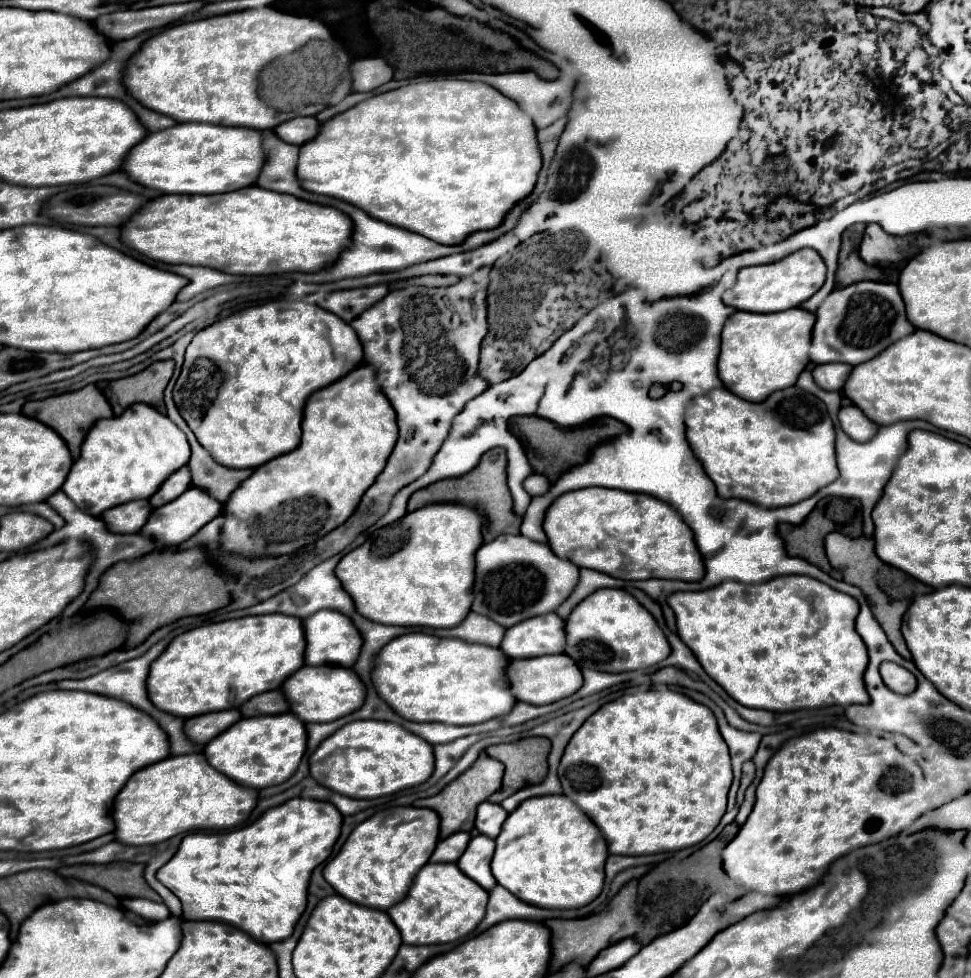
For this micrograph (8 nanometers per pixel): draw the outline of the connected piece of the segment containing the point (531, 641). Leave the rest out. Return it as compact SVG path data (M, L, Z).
M557 614L535 616L509 628L501 646L509 658L537 658L565 652L565 622Z

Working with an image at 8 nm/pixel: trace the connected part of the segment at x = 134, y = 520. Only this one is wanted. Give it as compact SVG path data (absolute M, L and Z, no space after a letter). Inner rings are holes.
M133 500L117 508L109 508L101 520L113 534L137 534L151 514L149 500Z

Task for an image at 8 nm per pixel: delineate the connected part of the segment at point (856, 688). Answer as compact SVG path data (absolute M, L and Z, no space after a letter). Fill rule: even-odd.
M777 576L769 582L759 584L741 584L741 582L723 582L715 588L701 590L701 592L675 592L669 596L669 606L675 612L677 618L677 634L681 640L693 650L703 670L739 704L745 704L747 708L765 708L771 712L793 712L793 710L809 710L809 708L825 708L825 706L849 706L849 704L869 704L869 694L865 690L863 674L867 668L867 646L861 640L861 636L855 630L855 618L859 614L859 604L855 598L849 598L849 594L837 592L829 588L823 582L817 582L809 576Z

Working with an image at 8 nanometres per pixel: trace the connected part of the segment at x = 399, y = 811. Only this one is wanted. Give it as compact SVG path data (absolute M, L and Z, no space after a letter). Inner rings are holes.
M395 806L387 812L373 814L361 822L343 844L341 852L323 868L325 880L343 898L379 910L389 910L401 900L421 866L427 864L439 836L439 816L429 808Z

